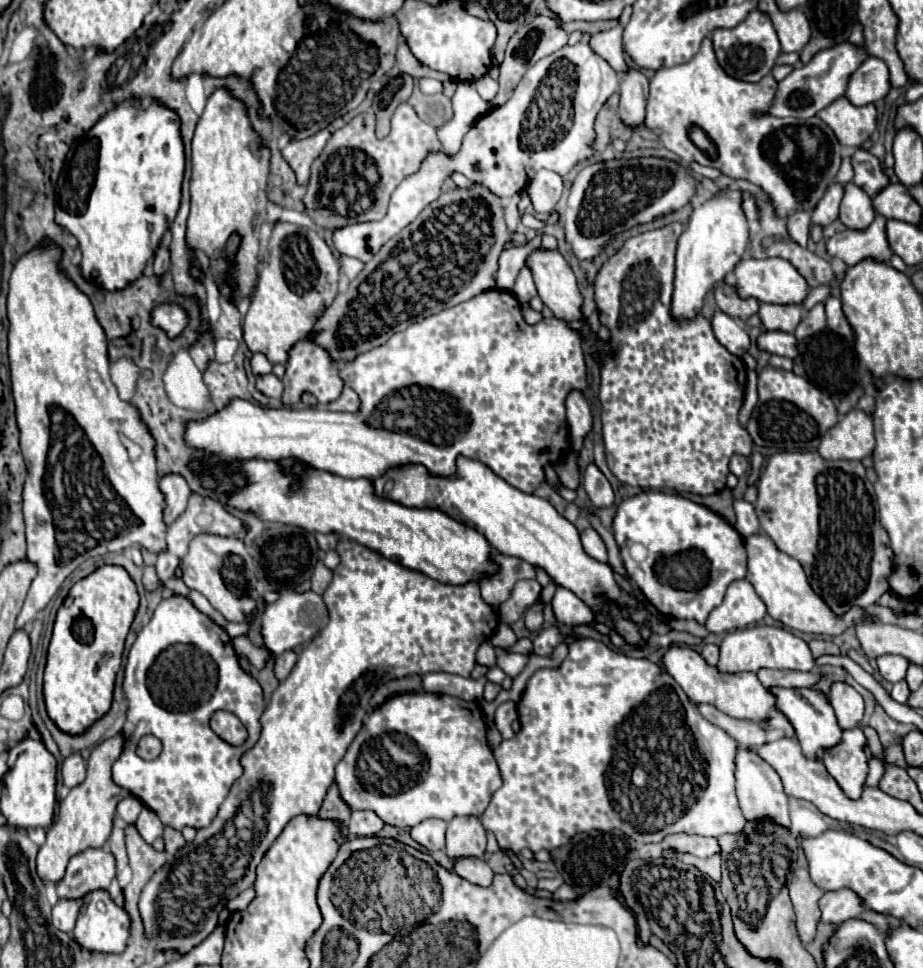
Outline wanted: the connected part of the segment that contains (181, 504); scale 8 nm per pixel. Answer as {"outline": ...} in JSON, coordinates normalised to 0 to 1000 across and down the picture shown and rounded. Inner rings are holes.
{"outline":[[[182,489],[173,495],[173,505],[180,511],[180,520],[182,520],[178,528],[178,538],[184,542],[202,526],[206,503],[199,493],[193,493],[193,489]]]}

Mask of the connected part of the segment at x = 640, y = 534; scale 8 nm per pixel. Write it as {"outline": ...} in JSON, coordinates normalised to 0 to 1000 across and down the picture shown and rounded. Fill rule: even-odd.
{"outline":[[[702,507],[676,515],[667,528],[663,551],[687,604],[726,639],[750,639],[765,646],[765,637],[782,623],[789,604],[808,596],[806,557],[795,542],[735,509]],[[687,563],[696,565],[691,577],[683,571]]]}

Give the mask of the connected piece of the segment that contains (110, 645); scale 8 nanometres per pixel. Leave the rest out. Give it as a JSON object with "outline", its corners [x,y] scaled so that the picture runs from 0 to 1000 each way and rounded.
{"outline":[[[113,584],[87,598],[63,629],[48,693],[48,724],[54,743],[69,757],[89,759],[117,737],[134,662],[147,631],[147,604],[137,588],[126,584]]]}

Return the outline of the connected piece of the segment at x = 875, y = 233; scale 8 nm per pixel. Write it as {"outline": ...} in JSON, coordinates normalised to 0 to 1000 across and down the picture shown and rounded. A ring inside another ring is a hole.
{"outline":[[[949,222],[945,232],[936,239],[917,237],[895,247],[895,259],[899,265],[912,268],[919,276],[934,270],[934,265],[947,265],[947,270],[956,268],[964,272],[966,257],[960,247],[958,232],[960,232],[960,224]]]}

